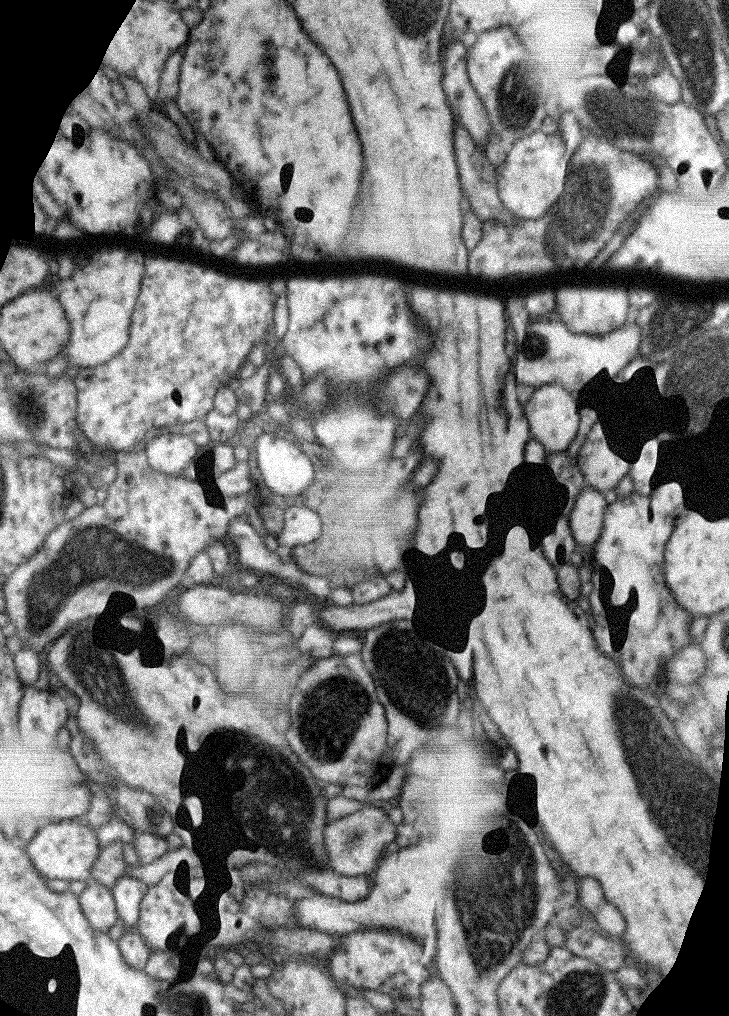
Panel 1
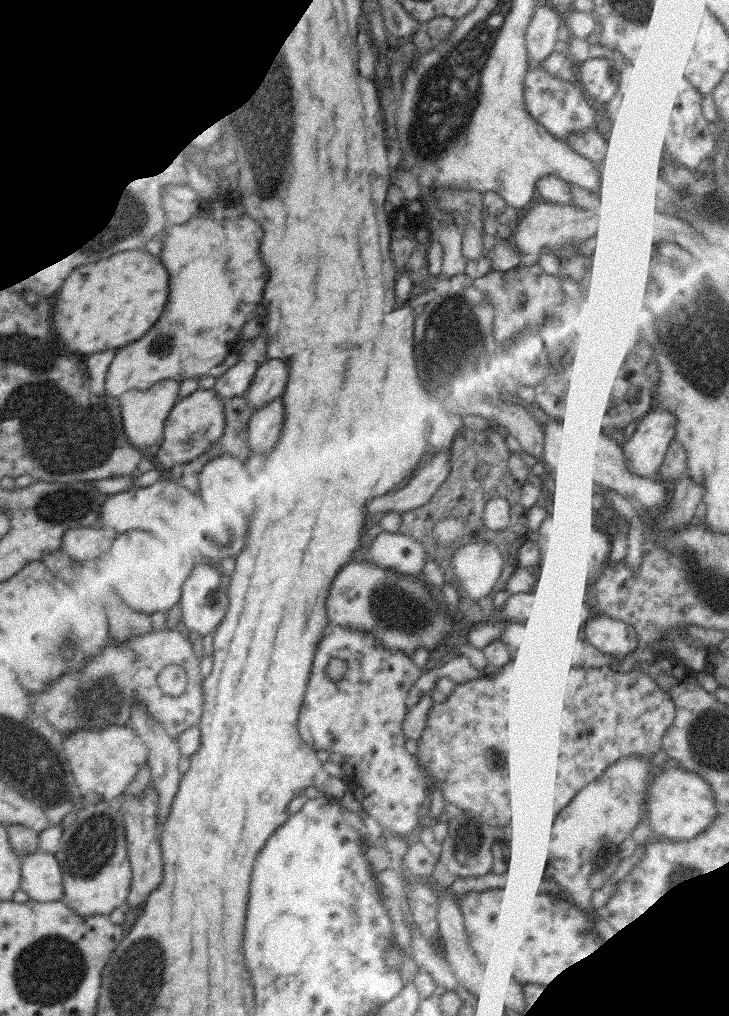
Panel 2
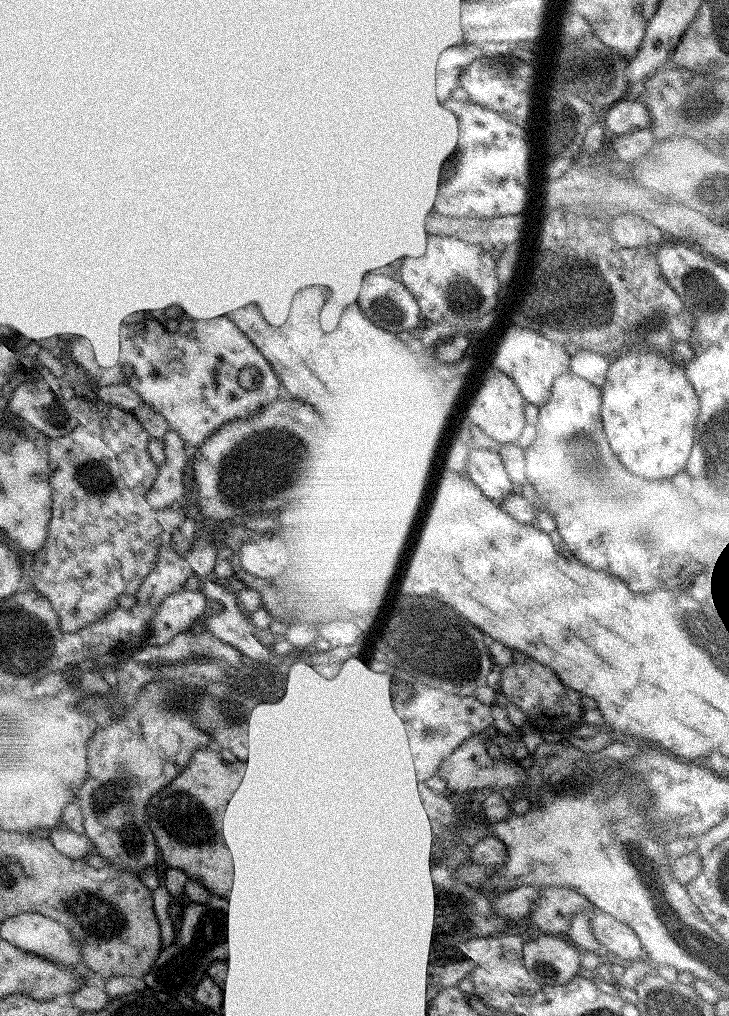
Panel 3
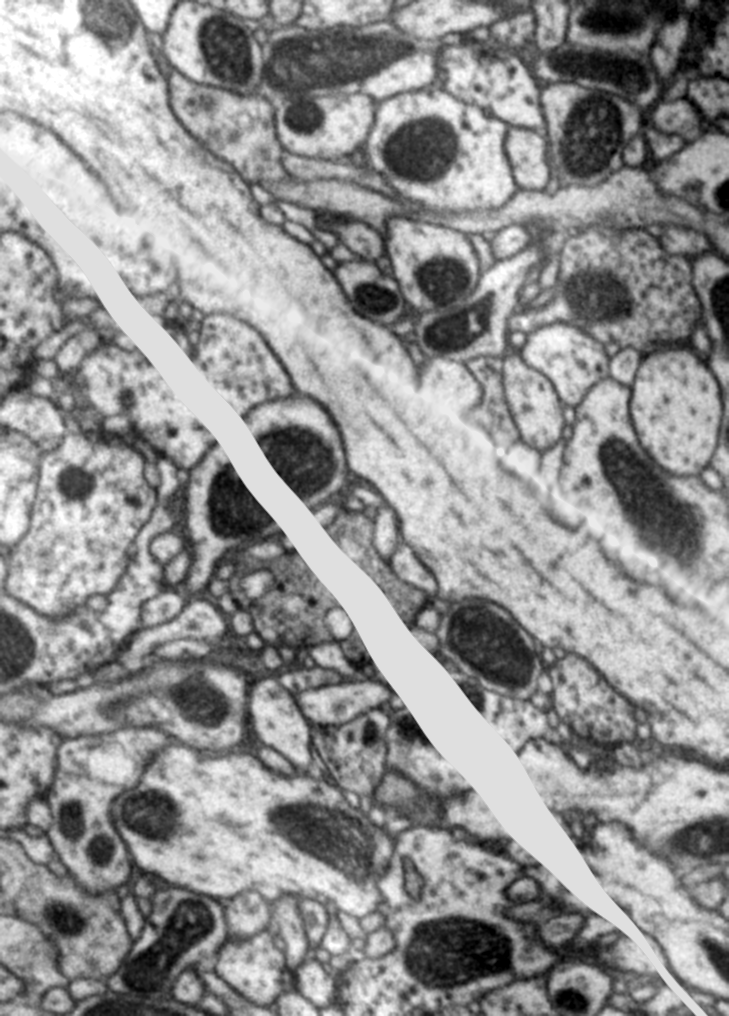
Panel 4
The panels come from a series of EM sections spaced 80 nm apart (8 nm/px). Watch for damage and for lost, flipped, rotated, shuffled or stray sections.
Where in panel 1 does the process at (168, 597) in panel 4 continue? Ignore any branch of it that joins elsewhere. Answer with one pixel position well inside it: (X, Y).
(172, 455)

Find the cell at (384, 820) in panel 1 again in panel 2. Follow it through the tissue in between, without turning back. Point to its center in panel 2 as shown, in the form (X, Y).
(545, 228)

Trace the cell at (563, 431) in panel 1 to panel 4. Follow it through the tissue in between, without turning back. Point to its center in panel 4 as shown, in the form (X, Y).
(448, 384)

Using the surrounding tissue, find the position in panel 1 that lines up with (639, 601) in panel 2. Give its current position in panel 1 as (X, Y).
(163, 506)

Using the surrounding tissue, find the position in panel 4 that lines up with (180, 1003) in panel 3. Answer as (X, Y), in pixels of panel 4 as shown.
(149, 1000)

